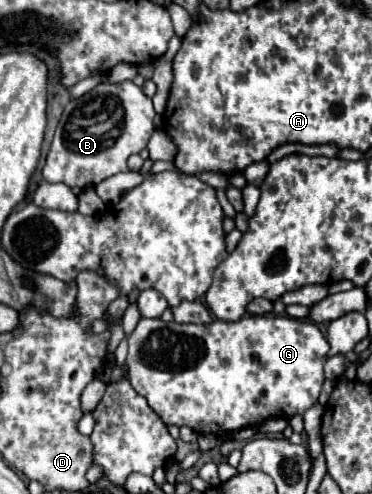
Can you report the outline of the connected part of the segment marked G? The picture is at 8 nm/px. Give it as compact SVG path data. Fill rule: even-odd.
M246 314L238 322L222 322L214 320L210 324L176 324L176 322L162 322L160 318L142 318L136 326L136 330L128 336L128 358L126 358L126 370L128 370L128 380L132 388L148 400L148 406L162 418L166 426L188 426L198 434L216 434L220 432L234 432L240 428L256 428L268 418L280 416L290 420L296 414L304 414L310 406L318 402L318 394L324 382L324 362L328 358L328 342L318 330L316 324L312 322L300 322L294 318L286 316L254 316Z

